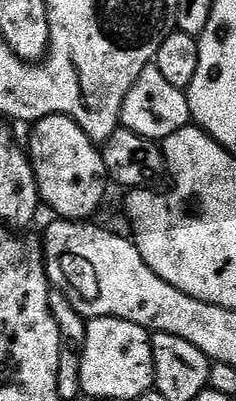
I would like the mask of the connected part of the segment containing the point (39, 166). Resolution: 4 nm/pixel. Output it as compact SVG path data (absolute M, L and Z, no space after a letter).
M52 113L32 122L27 133L29 159L37 177L37 191L42 202L54 209L58 218L88 222L105 201L105 158L102 150L67 115Z

